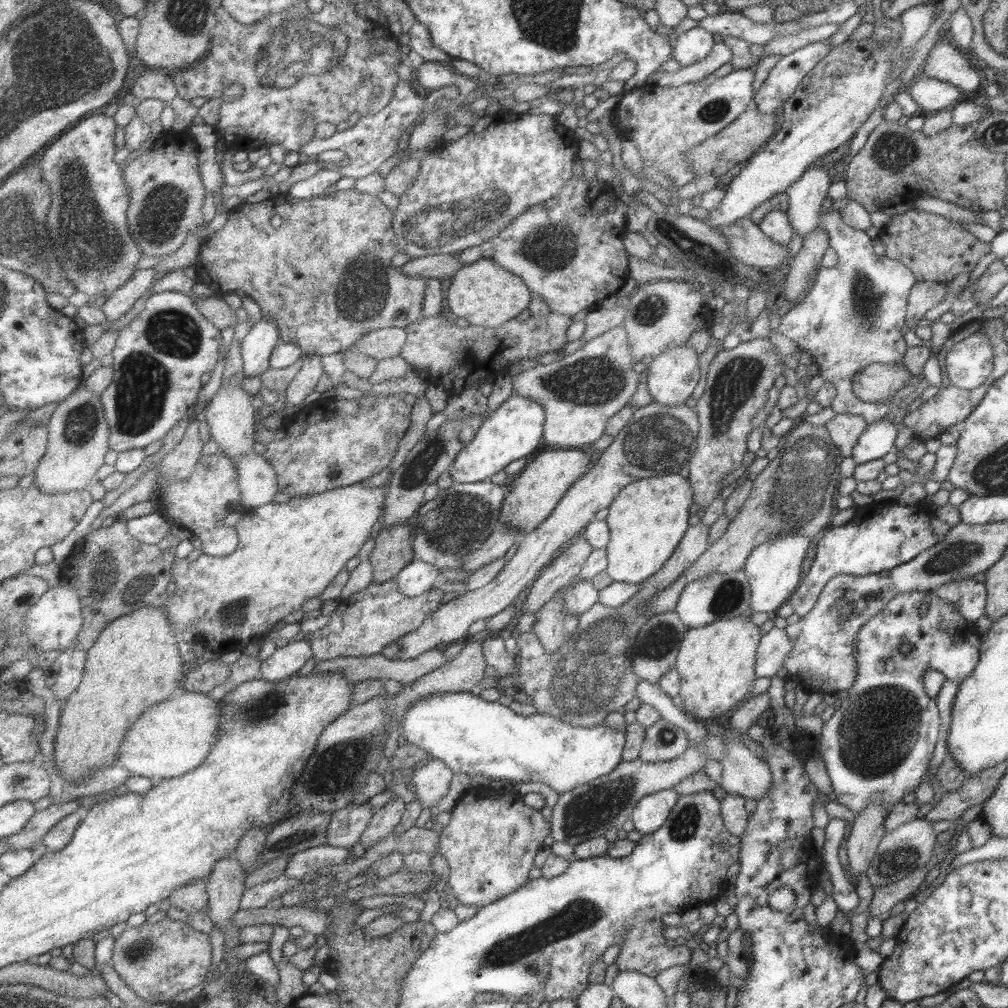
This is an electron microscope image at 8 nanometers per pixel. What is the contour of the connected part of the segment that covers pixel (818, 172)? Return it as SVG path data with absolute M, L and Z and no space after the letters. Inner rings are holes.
M809 167L784 190L789 204L787 219L798 237L805 237L819 226L821 202L832 181L821 167Z

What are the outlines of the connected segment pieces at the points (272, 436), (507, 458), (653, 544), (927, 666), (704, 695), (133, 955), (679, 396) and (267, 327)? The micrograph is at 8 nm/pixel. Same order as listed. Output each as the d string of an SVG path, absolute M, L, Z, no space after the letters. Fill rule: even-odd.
M393 390L387 396L361 396L354 399L325 399L315 396L308 403L290 412L290 418L284 420L277 430L268 430L256 425L259 442L266 446L263 456L275 467L279 475L280 492L291 498L309 497L324 494L342 486L351 486L386 470L397 454L399 442L411 426L413 404L417 397L408 393L396 393Z
M514 394L505 400L482 424L475 440L459 451L459 456L448 472L454 482L472 483L488 480L497 472L505 470L511 462L533 454L544 439L546 409L523 395Z
M678 472L642 478L626 484L608 506L604 519L609 531L604 571L609 578L615 582L639 584L663 566L688 529L688 508L693 497L691 489L689 481Z
M909 591L906 593L896 594L890 601L886 602L883 608L870 616L858 629L854 636L854 658L856 658L855 664L857 666L857 673L853 681L853 686L847 690L847 696L843 698L841 706L835 710L831 718L825 722L821 728L821 733L817 736L817 742L819 744L818 753L825 763L825 769L831 783L832 793L830 797L834 797L835 804L843 805L849 808L853 813L853 816L859 814L867 804L872 802L880 802L880 804L886 804L887 812L890 811L895 804L902 802L903 794L907 792L913 792L921 782L921 777L927 771L929 761L932 758L933 750L937 740L937 734L939 734L939 714L936 708L935 699L929 698L923 690L923 674L927 670L935 670L944 674L944 677L949 680L954 680L958 684L973 670L973 667L977 664L979 658L980 638L976 631L973 621L965 620L954 607L952 602L943 600L942 598L930 595L929 591ZM926 600L929 604L928 611L924 616L921 616L918 612L919 605ZM907 644L910 646L909 652L905 654L900 653L900 646Z
M748 614L723 620L714 620L700 627L688 627L679 643L674 667L679 675L678 695L683 700L683 710L697 721L719 716L731 707L741 704L749 697L756 678L754 671L756 648L761 632L757 623L751 622Z
M157 917L138 927L127 927L117 938L111 964L129 987L145 1000L173 1001L179 992L199 986L213 966L210 933L193 929L189 924Z
M667 346L652 358L646 384L653 403L675 406L684 403L699 380L699 358L689 346Z
M262 317L242 341L244 371L247 378L261 378L270 369L275 348L282 342L279 327L270 318Z

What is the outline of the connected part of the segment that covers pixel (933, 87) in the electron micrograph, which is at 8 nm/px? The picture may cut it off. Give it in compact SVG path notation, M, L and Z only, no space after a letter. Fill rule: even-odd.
M926 76L916 79L909 95L925 114L950 108L965 96L956 86Z

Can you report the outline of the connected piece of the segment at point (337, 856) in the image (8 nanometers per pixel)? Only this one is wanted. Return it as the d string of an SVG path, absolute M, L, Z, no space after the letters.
M317 846L315 848L309 848L307 850L302 850L301 852L296 852L290 858L286 875L291 878L305 879L313 877L315 872L318 872L320 868L333 868L337 869L338 864L346 863L347 858L349 858L349 849L337 846Z

